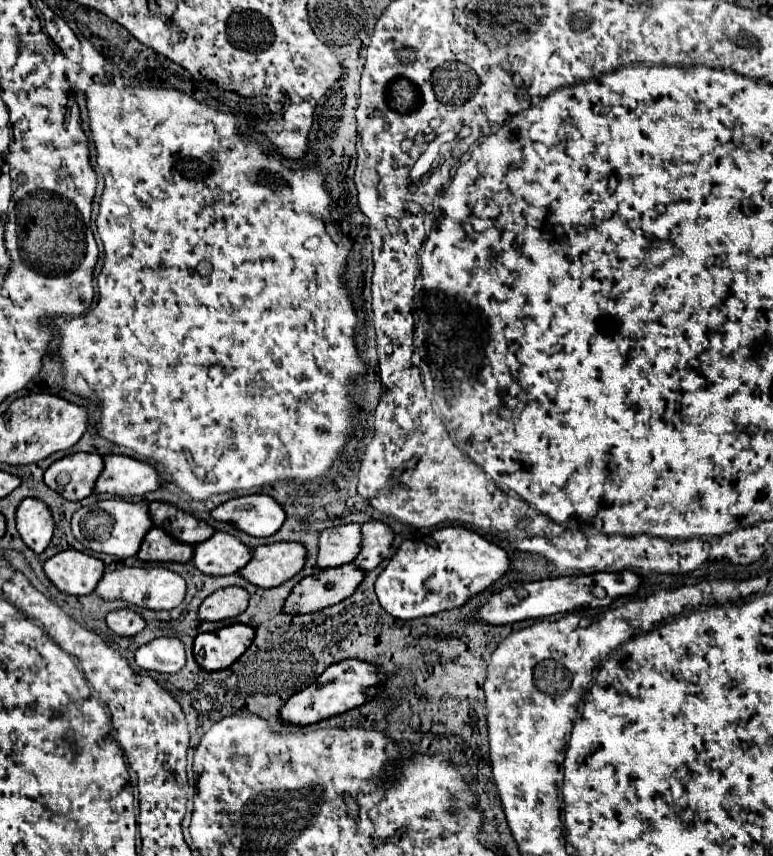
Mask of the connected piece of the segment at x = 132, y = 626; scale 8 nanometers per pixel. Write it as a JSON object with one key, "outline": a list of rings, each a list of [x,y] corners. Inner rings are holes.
{"outline":[[[130,608],[108,612],[106,622],[108,622],[108,628],[114,630],[118,636],[136,636],[146,626],[144,618]]]}

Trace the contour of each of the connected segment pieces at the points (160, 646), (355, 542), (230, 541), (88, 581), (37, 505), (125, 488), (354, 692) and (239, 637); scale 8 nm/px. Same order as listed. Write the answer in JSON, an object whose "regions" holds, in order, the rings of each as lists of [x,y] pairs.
{"regions":[[[[170,636],[156,638],[136,650],[136,664],[144,670],[174,674],[186,664],[184,644]]],[[[344,524],[326,528],[320,534],[320,552],[318,552],[318,568],[348,564],[358,556],[358,548],[362,542],[360,524]]],[[[216,532],[202,544],[194,546],[194,564],[210,576],[226,576],[244,568],[252,558],[252,550],[236,536]]],[[[64,550],[46,560],[44,572],[58,590],[82,596],[90,594],[104,576],[104,562],[80,550]]],[[[38,498],[22,500],[16,510],[16,528],[28,548],[42,554],[54,534],[54,518],[50,508]]],[[[122,454],[104,456],[104,472],[100,474],[94,494],[110,496],[142,496],[162,486],[156,468]]],[[[346,658],[338,664],[332,664],[324,670],[324,674],[310,684],[306,690],[294,694],[284,706],[282,706],[282,720],[296,724],[296,726],[306,726],[306,724],[314,724],[318,720],[336,716],[336,714],[344,714],[352,708],[358,708],[362,704],[366,704],[370,700],[368,696],[368,688],[378,686],[382,682],[382,672],[378,672],[376,664],[370,662],[362,662],[356,658]]],[[[230,624],[218,632],[198,634],[194,642],[194,658],[204,670],[220,670],[234,664],[254,638],[254,628],[246,624]]]]}

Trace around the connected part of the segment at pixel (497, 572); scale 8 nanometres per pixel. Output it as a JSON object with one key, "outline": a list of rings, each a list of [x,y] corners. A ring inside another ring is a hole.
{"outline":[[[448,526],[432,532],[428,540],[406,540],[392,556],[384,572],[378,576],[376,594],[382,608],[390,616],[398,620],[414,620],[414,618],[438,614],[442,610],[464,606],[472,596],[484,592],[490,584],[500,580],[508,570],[510,570],[510,558],[500,546],[488,542],[484,536],[464,526]]]}

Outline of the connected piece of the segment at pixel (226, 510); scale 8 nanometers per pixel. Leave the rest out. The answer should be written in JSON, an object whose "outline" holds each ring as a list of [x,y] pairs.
{"outline":[[[250,494],[220,504],[212,516],[230,522],[250,536],[272,536],[286,520],[284,508],[268,494]]]}

